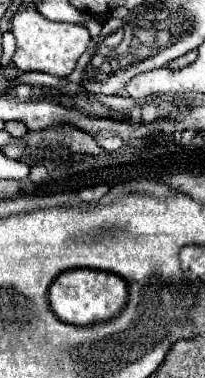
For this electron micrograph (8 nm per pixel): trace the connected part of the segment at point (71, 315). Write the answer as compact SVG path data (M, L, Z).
M76 268L62 272L50 286L50 304L54 314L70 324L88 326L112 320L118 316L118 312L126 306L128 300L128 288L124 278L118 274L102 272L102 270L90 270L90 268Z

